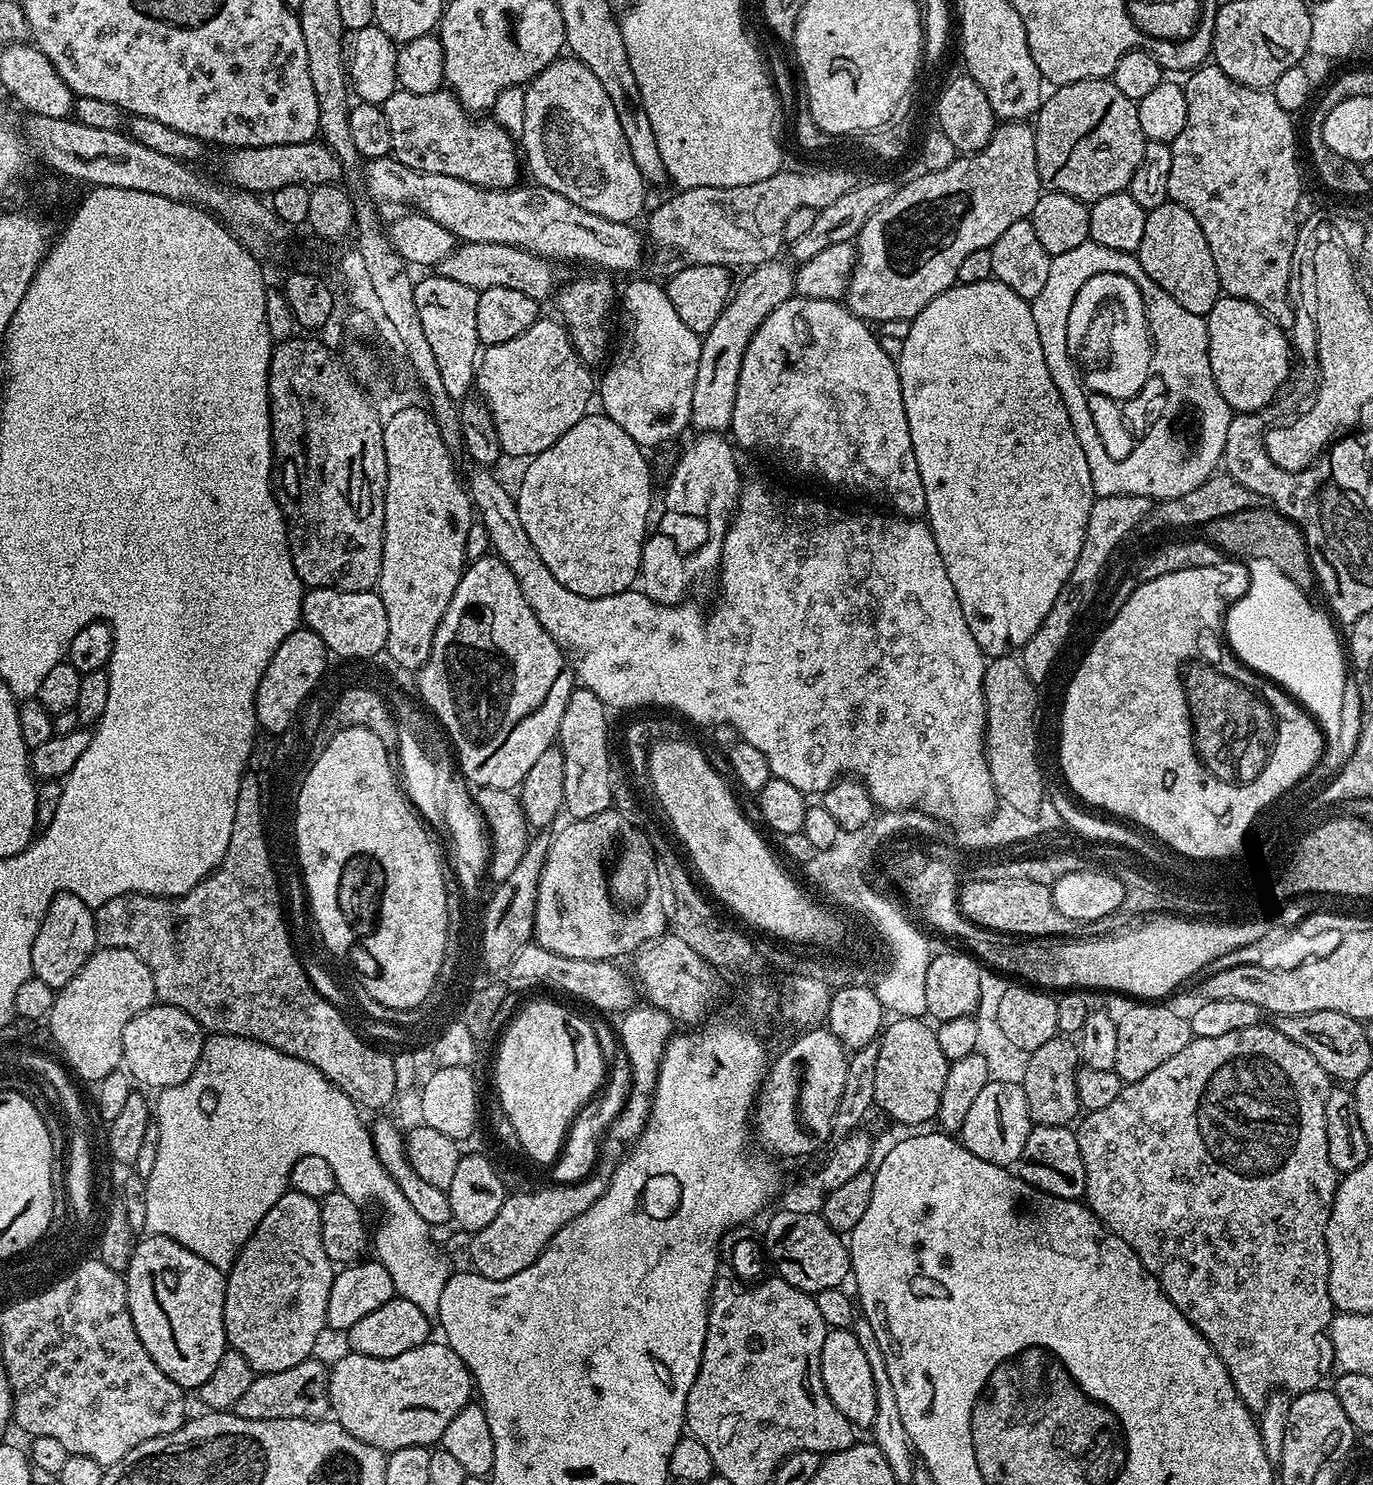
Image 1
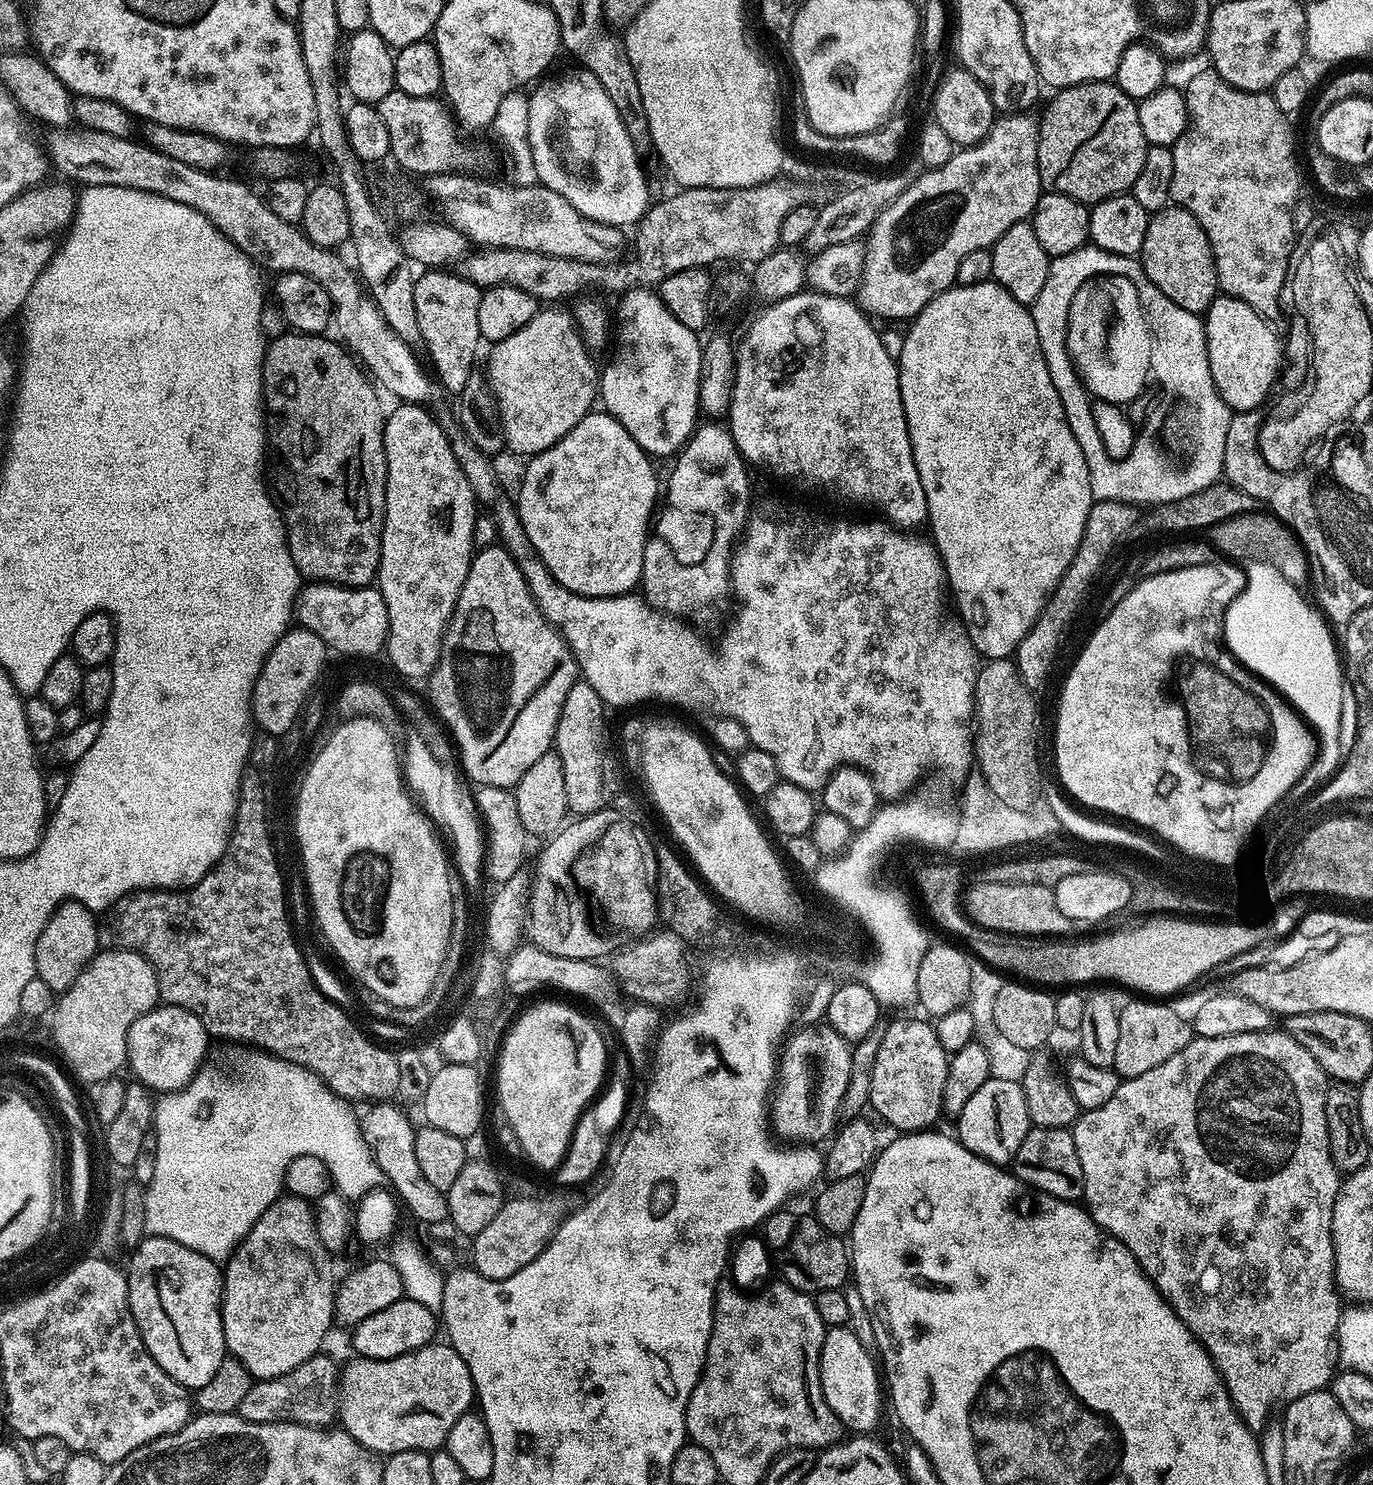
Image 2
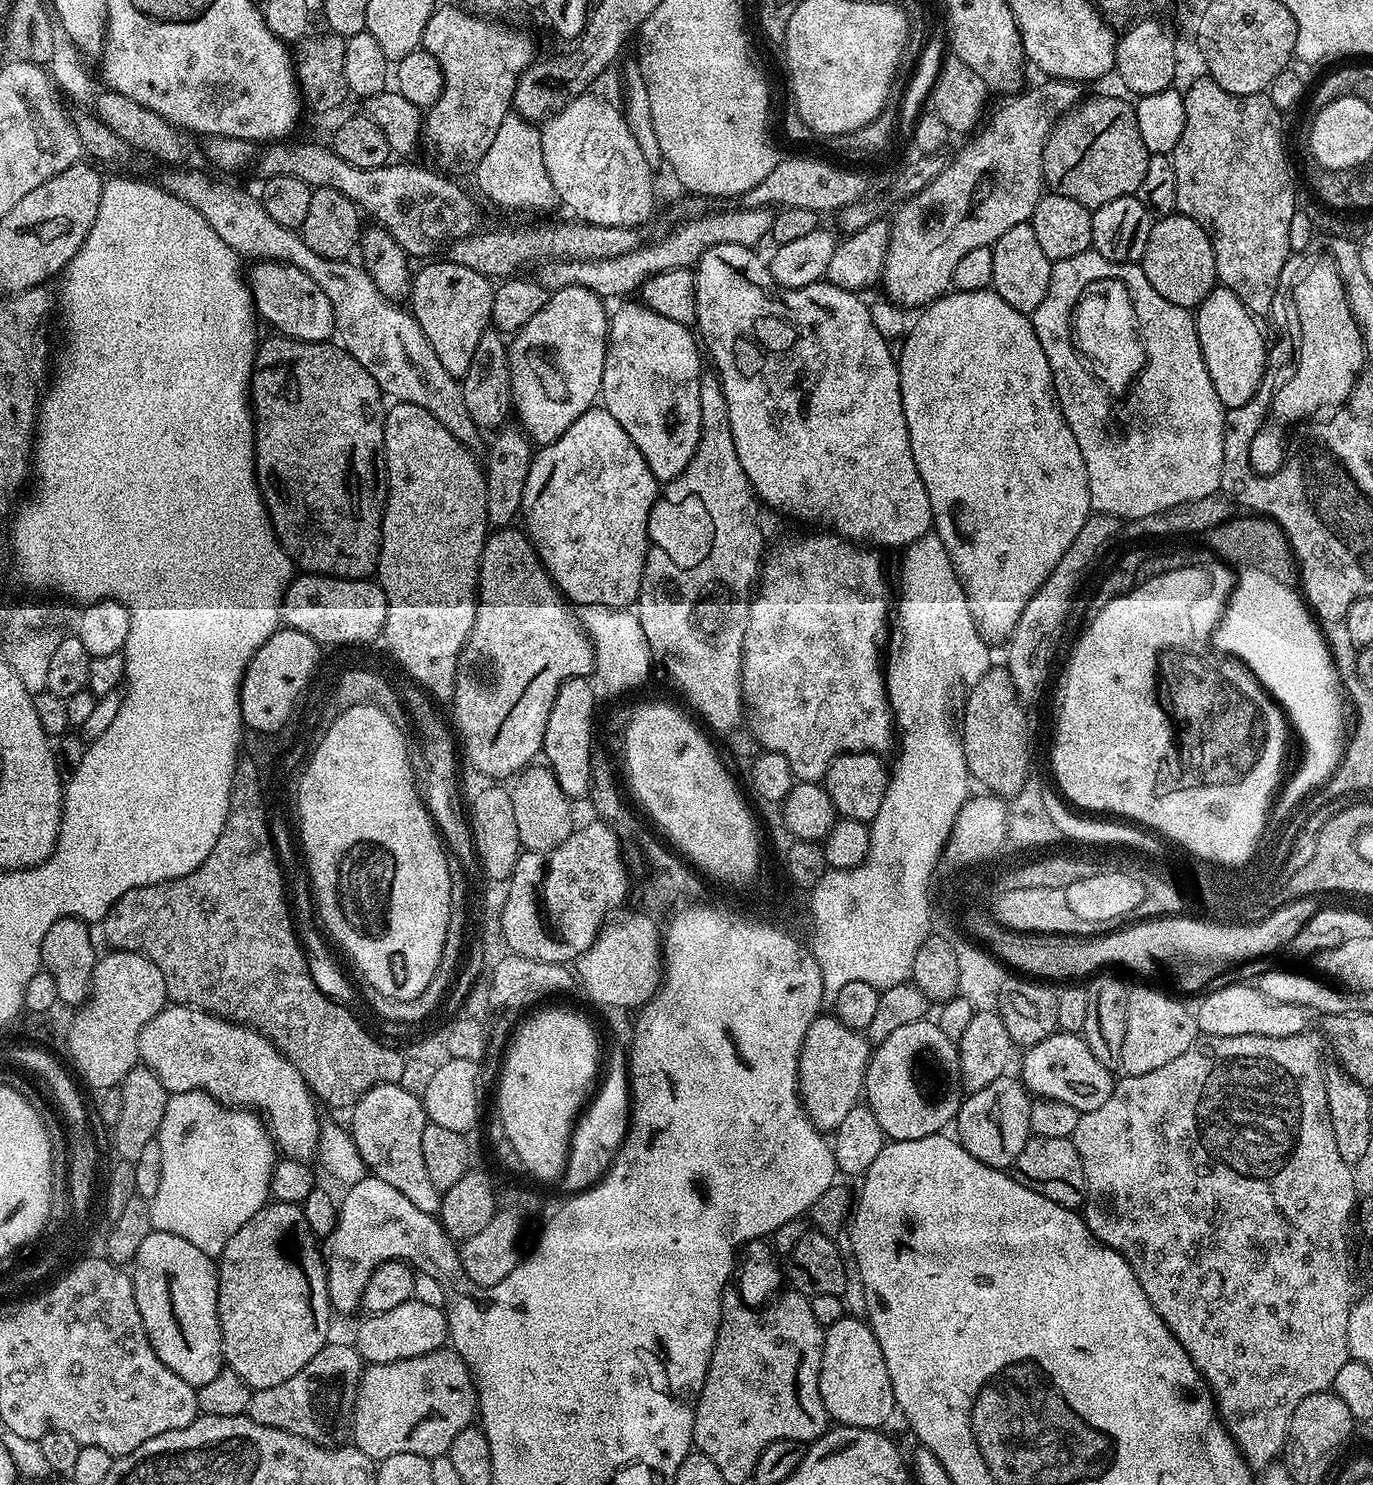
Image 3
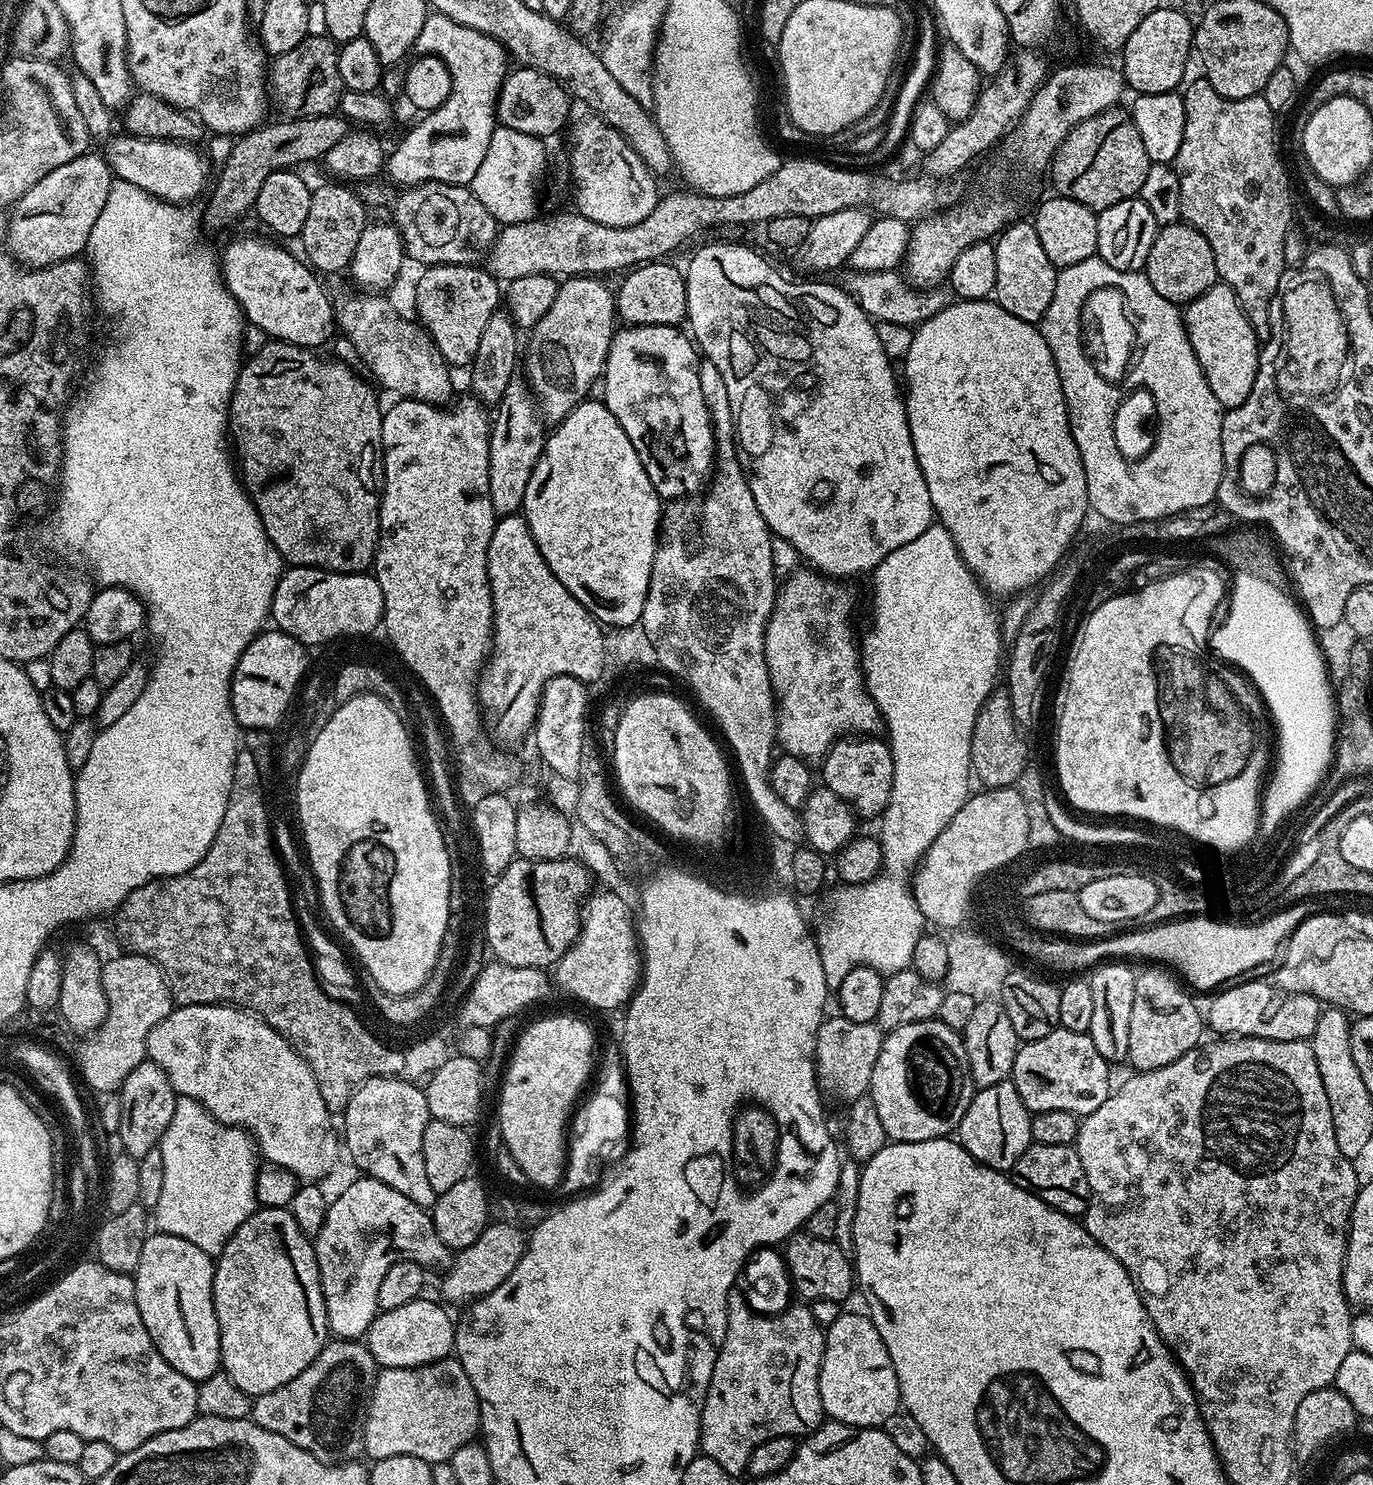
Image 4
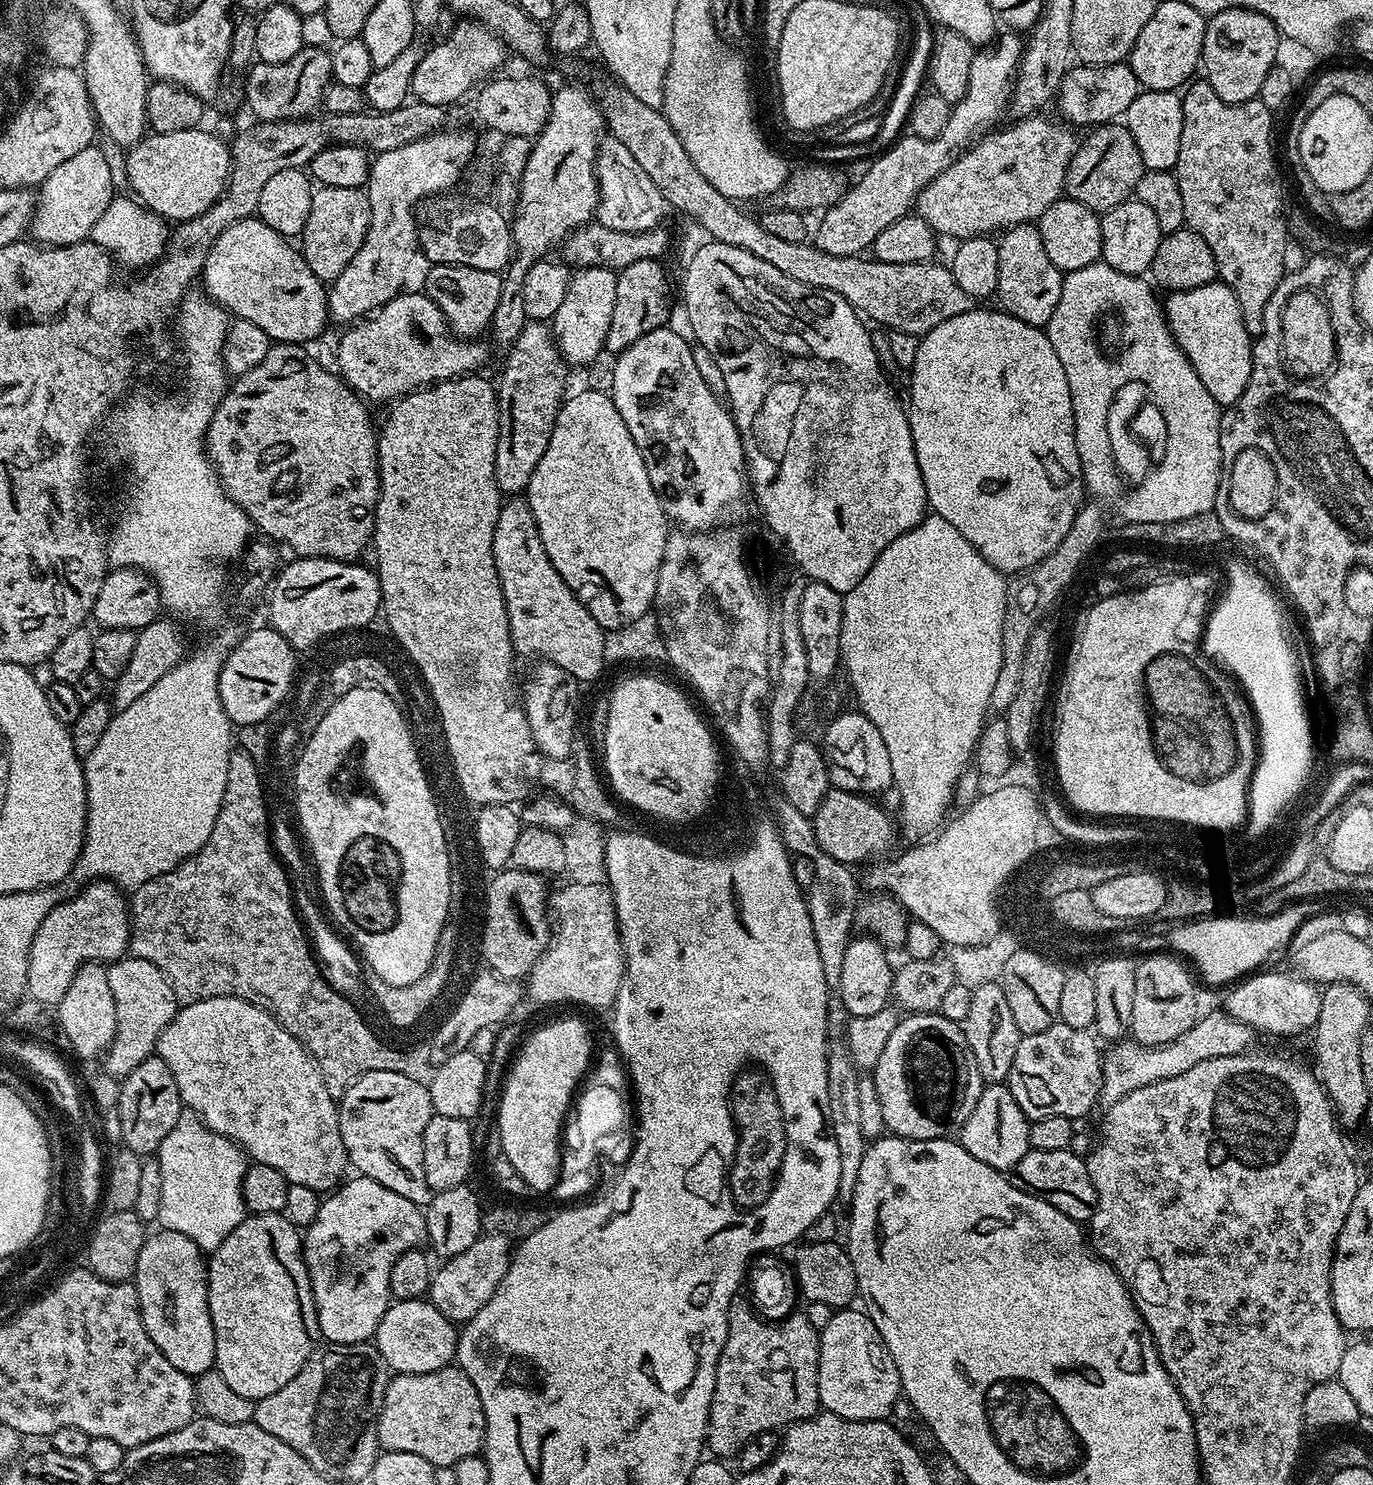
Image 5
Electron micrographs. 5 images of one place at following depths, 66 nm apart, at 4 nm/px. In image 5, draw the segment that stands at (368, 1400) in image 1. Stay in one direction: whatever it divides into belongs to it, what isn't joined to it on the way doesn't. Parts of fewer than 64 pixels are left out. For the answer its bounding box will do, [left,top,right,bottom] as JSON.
[376,1366,486,1468]

